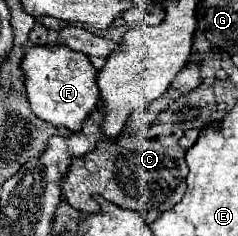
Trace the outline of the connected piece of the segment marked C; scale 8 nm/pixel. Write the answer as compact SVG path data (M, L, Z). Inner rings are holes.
M176 122L154 124L148 132L126 134L116 140L104 140L96 144L96 150L82 156L72 158L70 170L62 180L62 192L66 202L86 214L96 212L96 200L92 194L100 194L112 204L120 208L138 210L138 212L156 212L162 214L176 206L176 202L186 192L186 160L184 150L178 140L184 130Z

